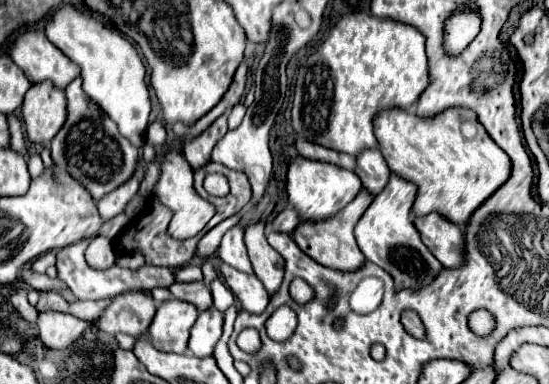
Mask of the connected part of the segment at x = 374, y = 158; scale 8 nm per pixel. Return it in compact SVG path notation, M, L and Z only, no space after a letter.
M379 149L363 151L361 155L357 155L355 173L363 179L361 183L371 195L379 195L385 189L385 185L389 183L389 177L391 177L391 169L387 167L385 157Z

